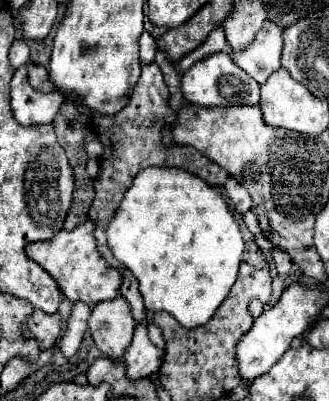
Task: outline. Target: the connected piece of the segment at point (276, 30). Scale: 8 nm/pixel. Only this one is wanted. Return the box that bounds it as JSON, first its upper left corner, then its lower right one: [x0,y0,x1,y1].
[228,21,282,83]

